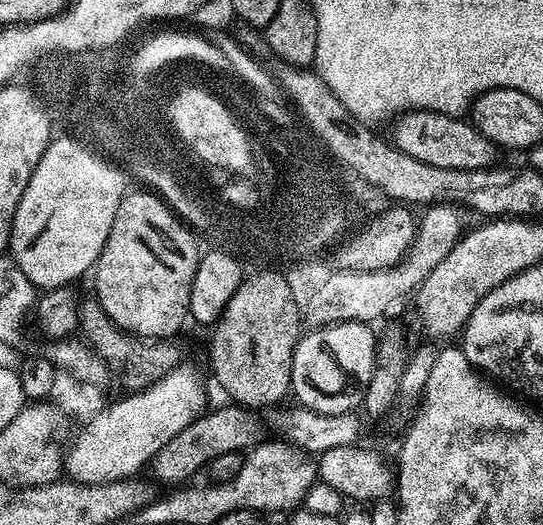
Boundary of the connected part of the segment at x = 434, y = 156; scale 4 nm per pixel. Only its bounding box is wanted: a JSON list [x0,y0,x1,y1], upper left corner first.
[398,112,498,170]

